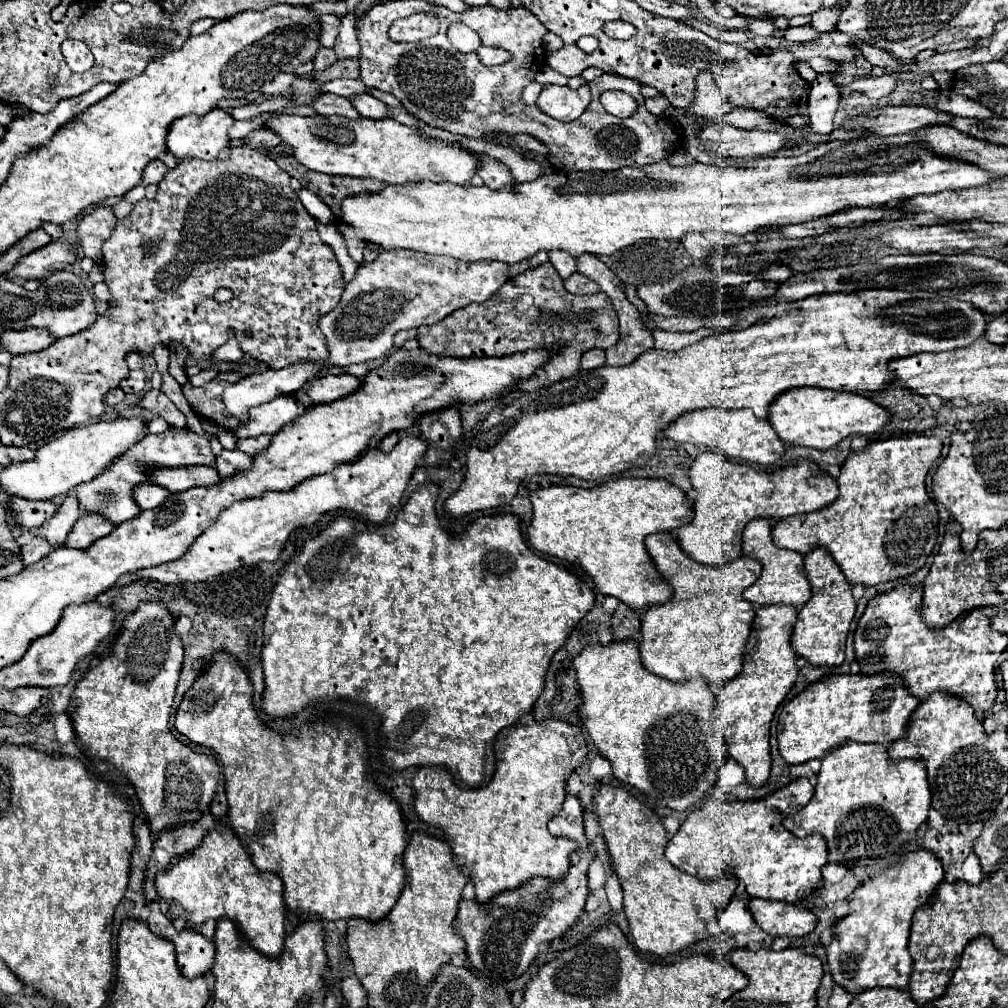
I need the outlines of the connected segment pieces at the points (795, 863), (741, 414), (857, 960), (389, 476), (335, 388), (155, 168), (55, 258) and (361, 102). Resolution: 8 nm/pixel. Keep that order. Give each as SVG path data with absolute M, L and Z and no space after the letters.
M800 778L800 780L790 782L788 786L782 786L782 788L776 790L774 794L770 794L770 796L766 796L766 798L760 798L760 800L736 800L736 802L706 800L700 808L692 810L692 812L688 814L688 818L682 822L680 830L670 838L670 842L668 842L668 846L666 846L666 858L668 858L670 864L674 864L676 868L680 868L682 872L688 872L688 874L692 874L692 876L696 876L696 878L702 878L702 880L706 880L706 878L720 878L720 876L734 876L734 878L738 878L738 882L742 882L742 884L746 886L746 892L748 892L750 898L782 900L782 902L788 902L788 904L800 904L802 900L806 900L806 898L820 886L820 882L822 882L820 870L822 870L822 866L828 862L828 848L826 848L824 836L816 836L816 834L814 834L814 836L806 836L806 838L796 838L794 834L790 834L790 832L782 826L782 820L784 820L788 814L796 814L796 812L812 798L812 794L814 794L814 788L810 786L810 782L808 782L806 778Z
M706 408L694 410L678 418L664 434L676 442L690 442L696 446L706 446L712 450L722 452L728 458L740 462L752 462L758 466L772 466L782 460L786 454L786 444L780 440L776 430L768 420L760 420L752 414L752 410L720 410L720 408Z
M916 850L902 862L878 872L858 886L850 896L848 914L836 924L834 940L826 948L834 982L852 994L876 986L906 990L912 972L912 958L908 952L910 920L942 880L944 870L940 860L928 850Z
M420 436L402 438L390 452L380 448L368 450L358 460L340 464L328 474L312 476L294 486L288 492L266 492L260 498L250 498L244 502L234 502L226 508L216 524L208 528L188 554L176 562L166 562L162 566L146 568L144 572L134 572L138 580L158 580L160 584L178 582L206 582L208 578L230 574L240 566L254 566L256 562L274 562L282 554L288 536L306 526L314 526L324 514L334 510L356 512L372 524L382 524L388 514L400 506L402 494L412 478L412 470L424 456L424 446L428 446Z
M350 374L324 376L320 380L306 382L300 390L294 392L294 396L306 406L314 402L332 402L336 398L344 398L344 394L352 394L352 390L356 390L358 384L360 384L360 378Z
M152 160L146 168L144 168L144 174L142 174L142 184L144 186L150 186L150 184L158 184L164 174L168 172L168 168L160 162L160 160Z
M52 240L48 246L26 254L16 266L4 276L8 280L44 280L56 270L66 268L76 260L76 250Z
M358 94L354 98L350 98L352 104L356 106L356 110L364 116L364 118L370 118L370 120L380 120L380 118L388 118L388 106L370 96L370 94Z

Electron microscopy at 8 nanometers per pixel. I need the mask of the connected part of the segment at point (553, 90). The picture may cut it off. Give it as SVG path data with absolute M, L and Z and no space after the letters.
M550 84L542 88L536 106L560 122L572 122L588 108L588 102L590 102L588 84L580 86L578 90L572 90L568 86Z

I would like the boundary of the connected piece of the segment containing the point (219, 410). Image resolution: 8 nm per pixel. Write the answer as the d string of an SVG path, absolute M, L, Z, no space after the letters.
M222 372L214 380L210 380L208 384L204 384L200 388L192 386L190 382L186 382L182 386L182 390L184 390L184 396L190 402L192 410L198 416L202 416L206 420L212 420L212 422L216 422L216 424L232 430L232 428L240 426L240 422L236 418L232 418L232 414L228 414L228 410L224 408L220 396L222 396L226 384L238 382L242 376L244 374L240 374L240 372Z

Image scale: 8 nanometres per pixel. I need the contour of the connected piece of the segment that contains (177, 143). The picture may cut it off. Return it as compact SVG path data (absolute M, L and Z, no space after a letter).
M214 108L206 116L188 114L170 126L166 148L180 158L216 160L222 150L230 148L228 130L236 120L222 108Z

